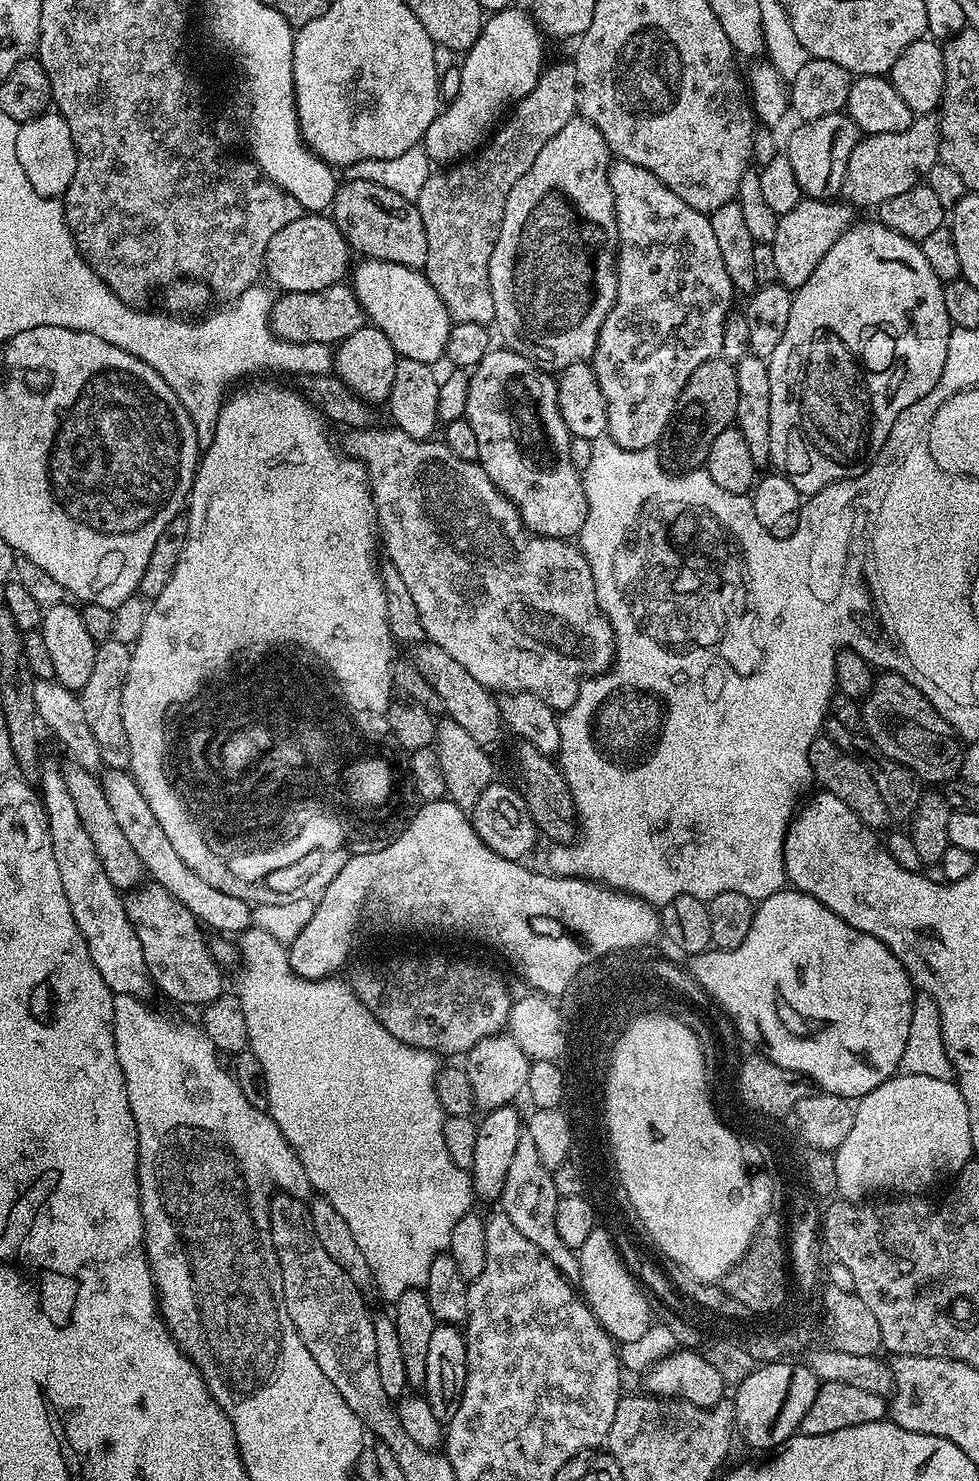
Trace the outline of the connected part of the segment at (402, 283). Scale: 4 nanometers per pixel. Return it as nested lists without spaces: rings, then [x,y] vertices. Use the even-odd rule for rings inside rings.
[[[367,258],[359,261],[361,264],[351,269],[350,286],[362,306],[367,323],[371,327],[382,330],[386,338],[390,338],[390,346],[394,346],[397,357],[423,364],[435,365],[436,359],[443,357],[448,350],[448,335],[453,323],[448,316],[446,306],[442,298],[438,298],[438,292],[434,286],[424,277],[423,271],[406,266],[398,266],[394,262],[382,262]]]

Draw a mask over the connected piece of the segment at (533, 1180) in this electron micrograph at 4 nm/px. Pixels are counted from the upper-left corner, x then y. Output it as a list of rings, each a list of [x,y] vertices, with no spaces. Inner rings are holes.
[[[527,1134],[521,1135],[518,1150],[514,1150],[514,1158],[510,1162],[510,1174],[506,1174],[506,1182],[502,1186],[499,1207],[506,1214],[506,1218],[514,1222],[514,1227],[527,1240],[534,1242],[534,1246],[538,1246],[538,1250],[542,1250],[542,1254],[546,1254],[550,1262],[554,1262],[554,1266],[566,1279],[576,1282],[580,1278],[580,1258],[577,1249],[566,1246],[566,1242],[558,1238],[554,1219],[554,1210],[558,1210],[560,1198],[554,1186],[552,1172],[546,1166],[542,1166],[542,1158],[538,1158],[538,1149],[535,1148],[534,1142],[530,1142]]]

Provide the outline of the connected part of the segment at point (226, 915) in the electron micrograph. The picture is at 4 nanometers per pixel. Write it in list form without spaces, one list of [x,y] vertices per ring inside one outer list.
[[[104,768],[99,781],[106,794],[106,802],[110,802],[110,810],[117,818],[118,826],[130,841],[130,846],[138,854],[138,858],[142,858],[145,873],[155,883],[161,884],[167,892],[174,894],[174,898],[178,898],[178,902],[182,902],[182,906],[186,906],[186,910],[190,910],[190,914],[194,914],[194,918],[205,929],[213,928],[216,934],[239,934],[253,927],[253,905],[242,902],[242,898],[222,894],[222,890],[214,890],[214,886],[209,886],[205,880],[198,878],[198,874],[194,874],[194,870],[190,870],[190,866],[182,862],[182,857],[175,852],[162,826],[158,826],[158,818],[154,818],[146,798],[142,798],[142,790],[136,784],[131,771]]]

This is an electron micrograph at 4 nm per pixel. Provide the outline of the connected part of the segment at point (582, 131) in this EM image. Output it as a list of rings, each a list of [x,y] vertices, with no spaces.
[[[573,118],[542,146],[542,151],[538,153],[538,158],[534,158],[534,166],[514,182],[510,194],[506,198],[506,210],[502,214],[502,226],[494,246],[494,254],[490,254],[490,290],[494,294],[494,310],[496,318],[495,327],[500,327],[500,332],[504,335],[503,343],[508,351],[522,354],[531,364],[537,364],[545,372],[558,374],[566,366],[574,362],[591,361],[598,334],[602,330],[602,322],[606,320],[606,314],[616,301],[618,294],[618,278],[616,277],[616,253],[618,251],[618,230],[616,229],[616,211],[614,210],[614,194],[610,190],[608,181],[608,169],[610,167],[610,149],[608,143],[602,138],[602,134],[589,120],[583,118]]]

